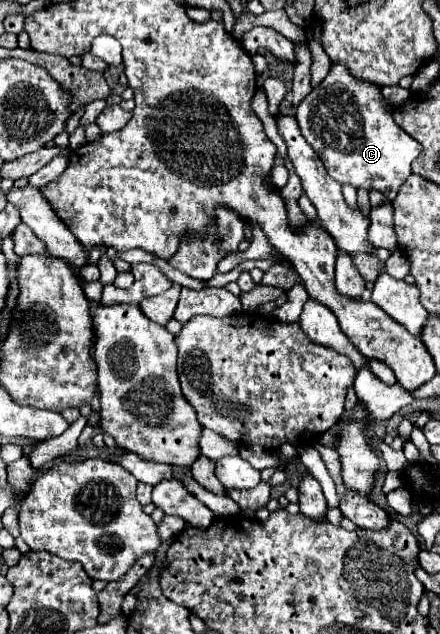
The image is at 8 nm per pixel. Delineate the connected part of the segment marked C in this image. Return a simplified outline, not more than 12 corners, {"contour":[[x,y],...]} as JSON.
{"contour":[[334,64],[298,104],[336,182],[388,200],[422,146],[382,88]]}

